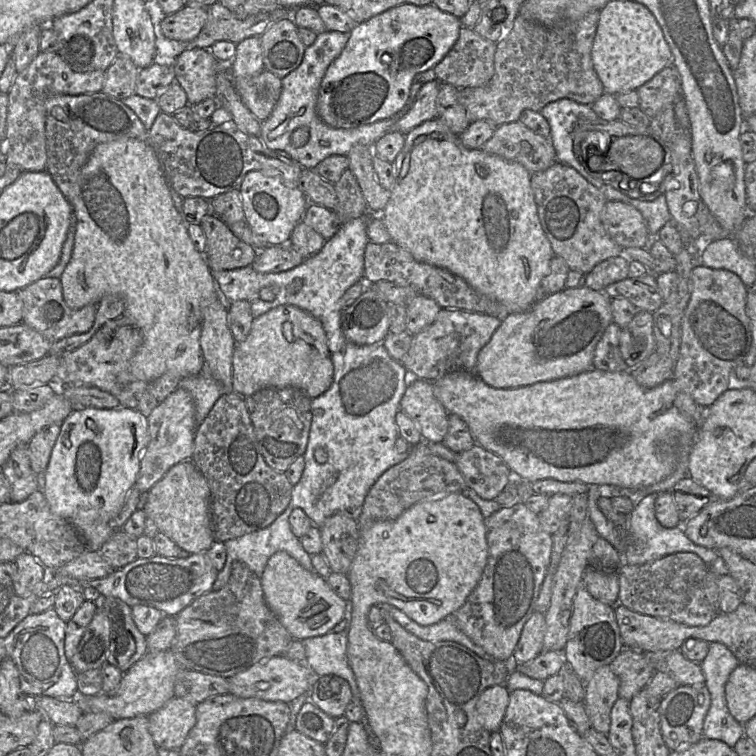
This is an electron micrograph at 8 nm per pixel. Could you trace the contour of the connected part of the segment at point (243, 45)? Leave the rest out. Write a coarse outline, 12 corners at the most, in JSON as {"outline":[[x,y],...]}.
{"outline":[[259,36],[236,45],[230,63],[234,78],[265,69]]}

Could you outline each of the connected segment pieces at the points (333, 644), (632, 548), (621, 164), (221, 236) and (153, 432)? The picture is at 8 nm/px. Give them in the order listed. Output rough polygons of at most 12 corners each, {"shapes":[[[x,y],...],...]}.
{"shapes":[[[349,625],[302,640],[313,677],[336,675],[360,691],[347,658]],[[658,494],[635,501],[623,562],[641,565],[693,552],[710,568],[716,550],[693,543],[681,525],[663,527]],[[658,136],[615,137],[606,162],[635,179],[662,160]],[[218,216],[200,223],[211,271],[250,266],[259,249]],[[176,388],[147,415],[134,486],[149,492],[191,460],[192,395]]]}

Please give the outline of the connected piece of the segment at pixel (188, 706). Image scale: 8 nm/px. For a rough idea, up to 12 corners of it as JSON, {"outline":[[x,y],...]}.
{"outline":[[172,698],[148,716],[157,747],[179,750],[196,705]]}

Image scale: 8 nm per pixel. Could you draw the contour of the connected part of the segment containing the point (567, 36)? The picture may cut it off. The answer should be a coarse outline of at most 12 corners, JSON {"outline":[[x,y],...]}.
{"outline":[[600,11],[549,28],[518,14],[494,74],[458,90],[470,122],[516,122],[603,93]]}

